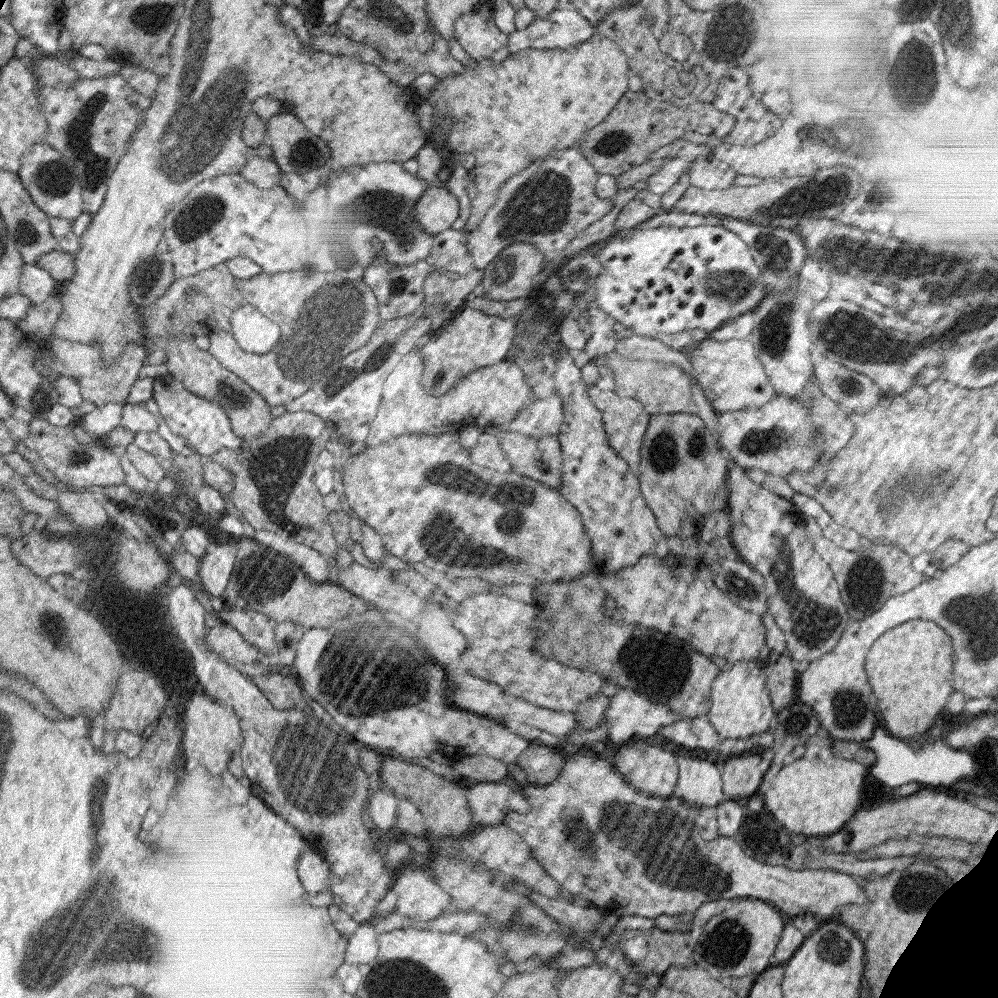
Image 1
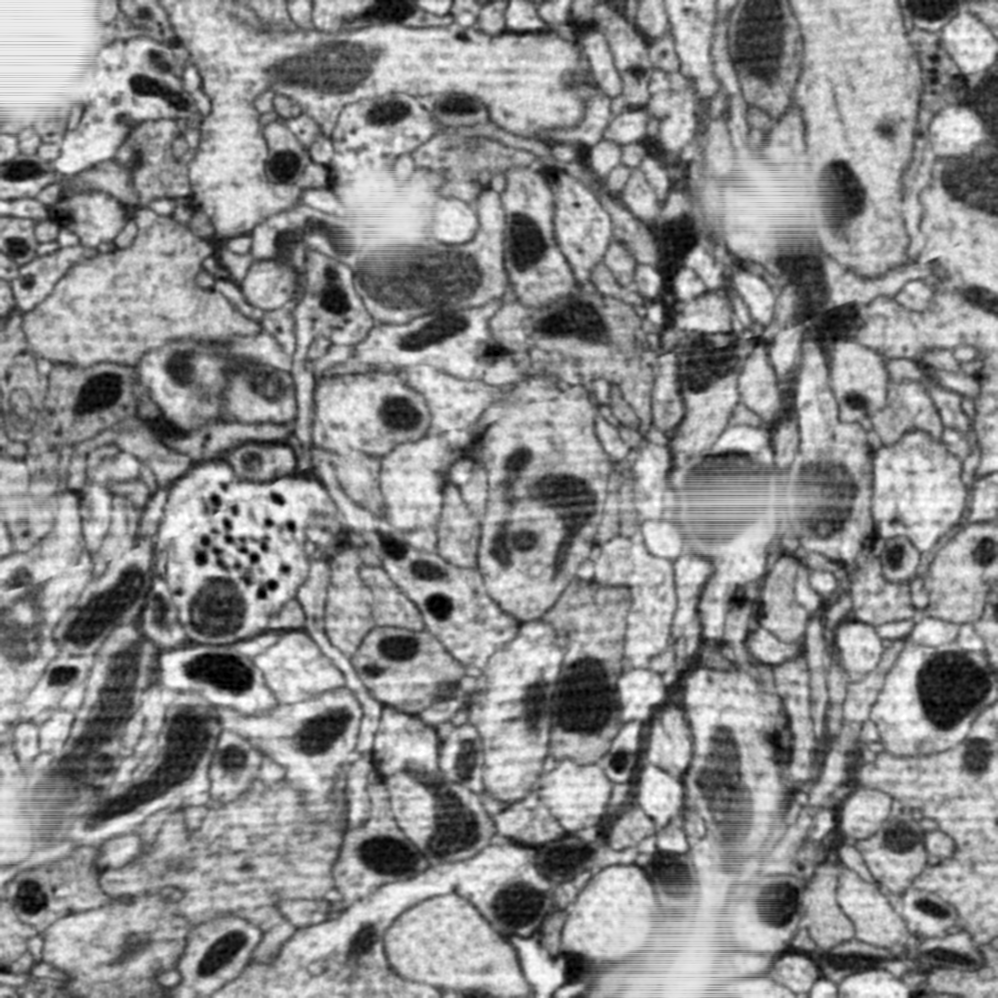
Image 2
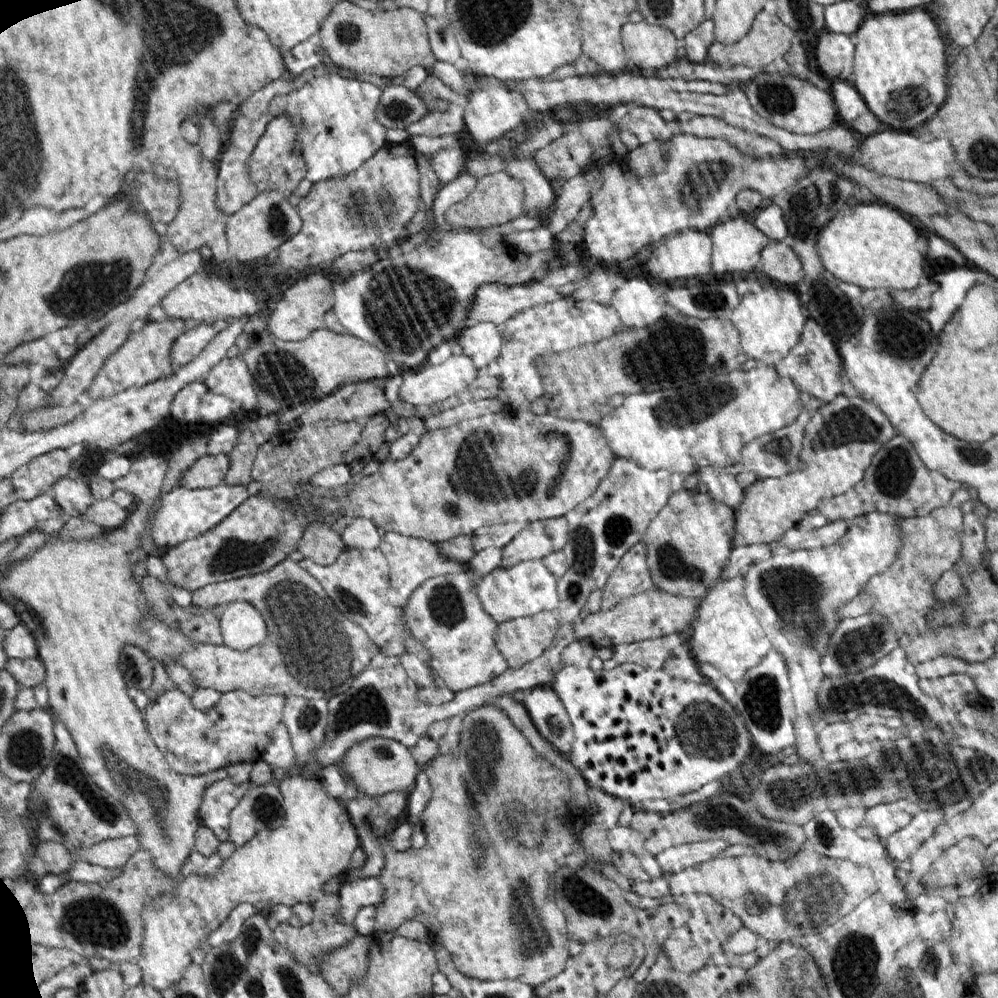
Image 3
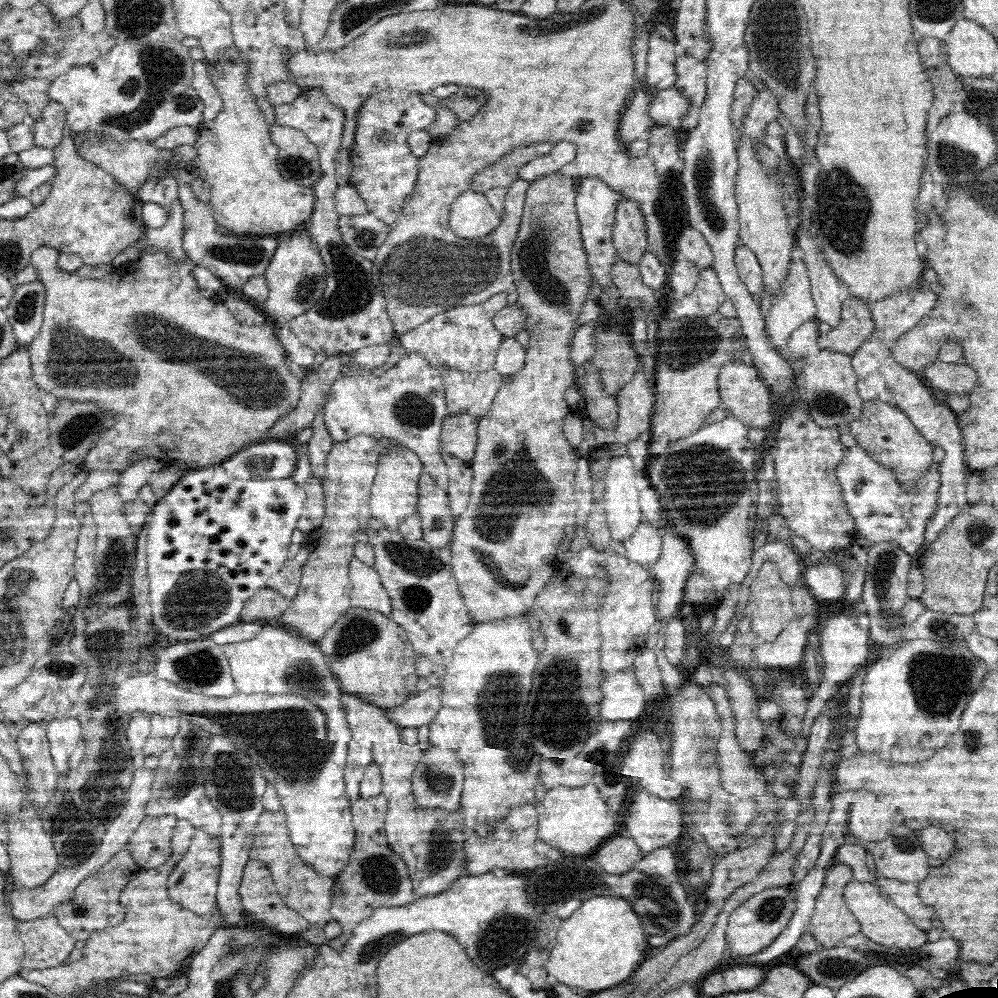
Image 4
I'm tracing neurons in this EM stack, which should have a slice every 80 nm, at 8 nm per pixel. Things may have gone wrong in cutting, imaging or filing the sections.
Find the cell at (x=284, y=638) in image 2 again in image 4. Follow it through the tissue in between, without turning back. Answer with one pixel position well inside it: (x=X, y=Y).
(x=277, y=661)

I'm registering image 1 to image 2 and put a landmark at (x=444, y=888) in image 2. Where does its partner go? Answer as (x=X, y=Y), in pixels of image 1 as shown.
(x=869, y=645)

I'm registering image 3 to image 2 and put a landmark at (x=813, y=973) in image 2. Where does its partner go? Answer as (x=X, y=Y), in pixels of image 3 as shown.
(x=824, y=34)

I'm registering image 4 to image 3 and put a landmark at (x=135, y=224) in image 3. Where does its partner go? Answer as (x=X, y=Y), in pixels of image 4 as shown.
(x=882, y=269)

